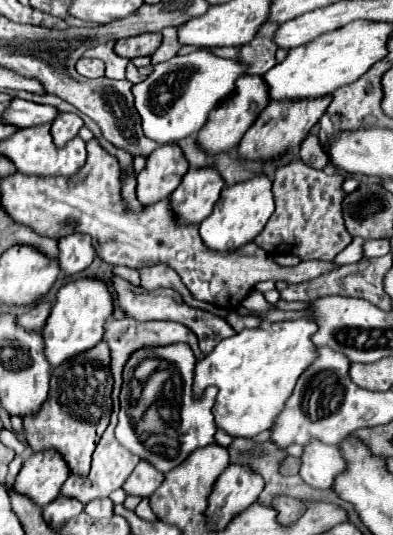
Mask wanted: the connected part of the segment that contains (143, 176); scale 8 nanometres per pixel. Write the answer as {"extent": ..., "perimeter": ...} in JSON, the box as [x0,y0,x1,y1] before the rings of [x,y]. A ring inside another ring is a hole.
{"extent":[138,143,188,205],"perimeter":[[[168,143],[152,151],[146,167],[138,173],[138,201],[154,205],[172,195],[188,171],[188,161],[176,143]]]}

